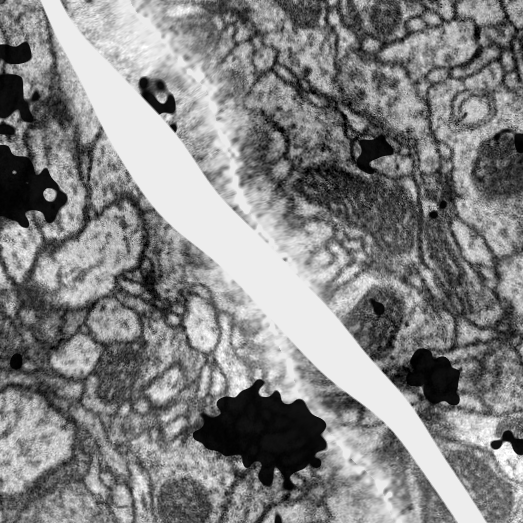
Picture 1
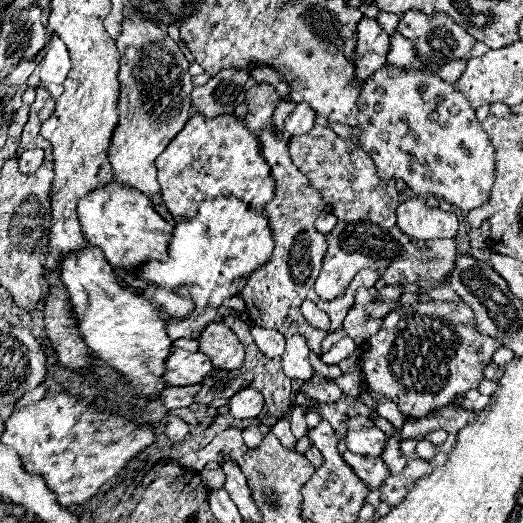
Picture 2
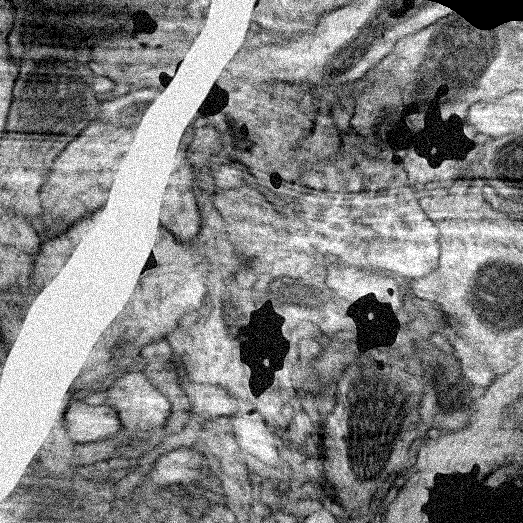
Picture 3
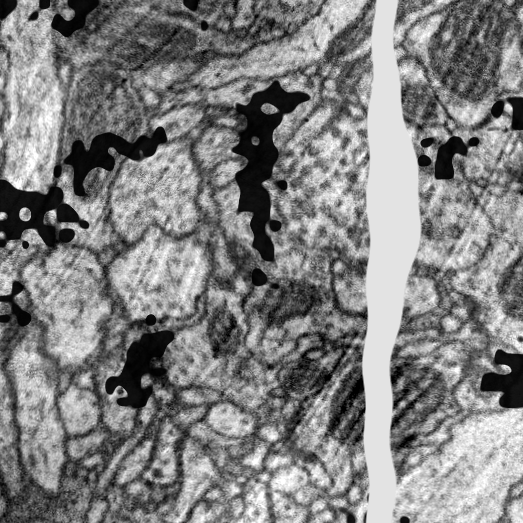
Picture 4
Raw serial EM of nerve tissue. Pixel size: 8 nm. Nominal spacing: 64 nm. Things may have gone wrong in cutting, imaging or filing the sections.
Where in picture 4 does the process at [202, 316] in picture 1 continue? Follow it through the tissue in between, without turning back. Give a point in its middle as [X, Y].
[224, 418]

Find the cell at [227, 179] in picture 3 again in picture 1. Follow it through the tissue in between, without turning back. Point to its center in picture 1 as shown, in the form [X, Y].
[265, 59]

